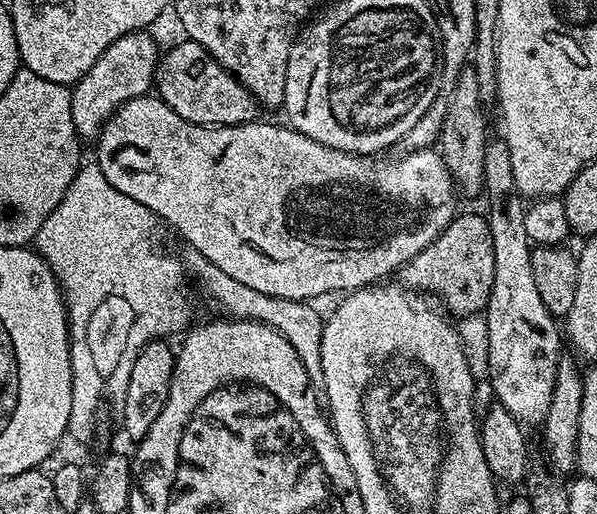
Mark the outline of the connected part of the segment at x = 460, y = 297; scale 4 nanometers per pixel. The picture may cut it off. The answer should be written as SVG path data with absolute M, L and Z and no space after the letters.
M458 213L434 242L427 244L419 256L404 266L404 274L404 285L436 296L443 306L445 301L444 309L454 319L465 318L468 314L480 315L489 303L491 284L495 280L495 248L491 248L488 217L484 213Z

